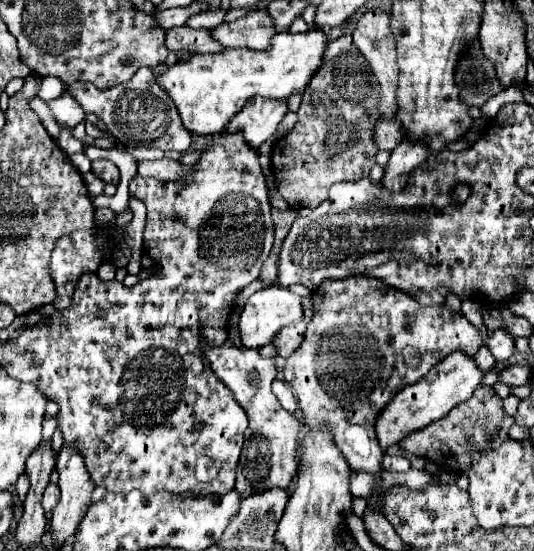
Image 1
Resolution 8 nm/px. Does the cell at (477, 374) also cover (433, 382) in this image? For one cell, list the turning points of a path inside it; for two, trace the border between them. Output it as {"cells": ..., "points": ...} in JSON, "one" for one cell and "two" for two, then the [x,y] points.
{"cells":"one","points":[[454,375]]}

